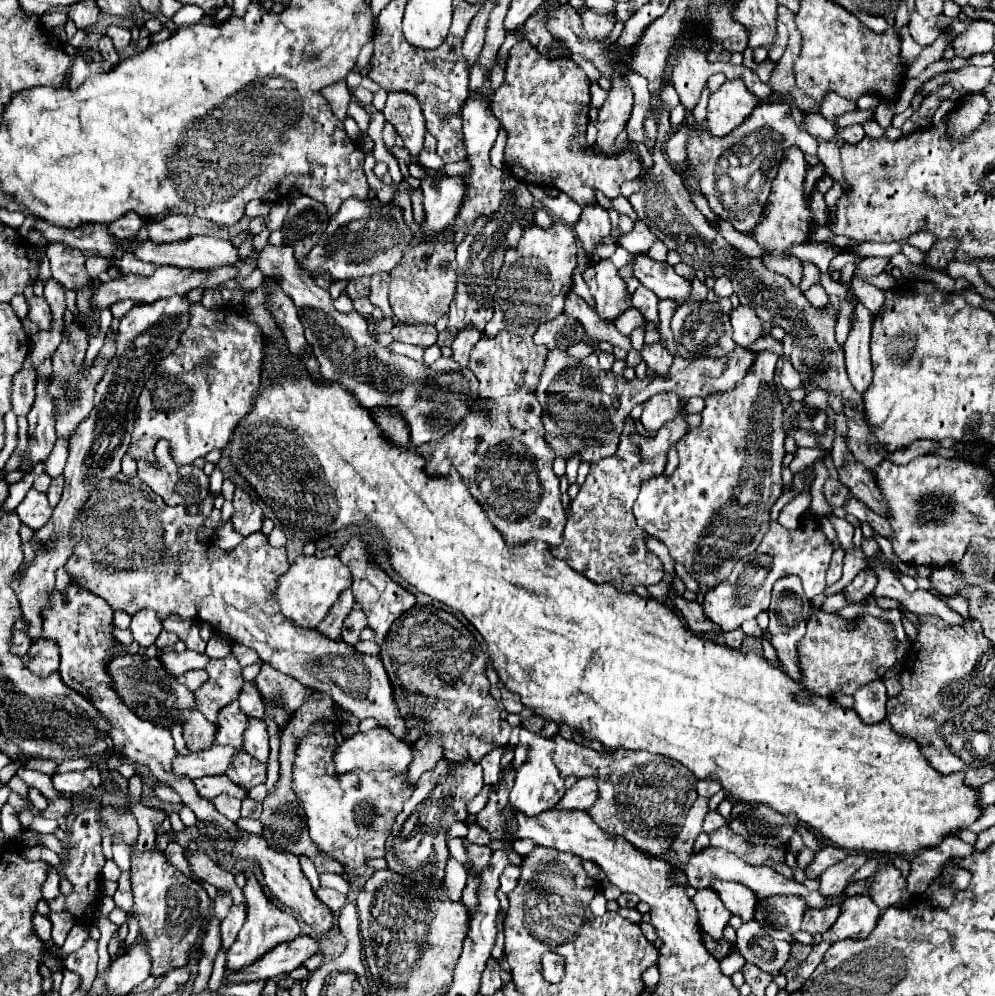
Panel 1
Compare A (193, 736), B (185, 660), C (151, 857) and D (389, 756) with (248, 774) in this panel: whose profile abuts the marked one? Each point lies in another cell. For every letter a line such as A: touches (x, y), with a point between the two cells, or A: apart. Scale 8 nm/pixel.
A: apart
B: apart
C: apart
D: apart

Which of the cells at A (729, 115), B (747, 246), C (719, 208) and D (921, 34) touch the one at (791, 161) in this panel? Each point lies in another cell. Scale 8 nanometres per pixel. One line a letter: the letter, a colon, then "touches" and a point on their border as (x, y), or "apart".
A: apart
B: touches (758, 246)
C: touches (764, 204)
D: apart

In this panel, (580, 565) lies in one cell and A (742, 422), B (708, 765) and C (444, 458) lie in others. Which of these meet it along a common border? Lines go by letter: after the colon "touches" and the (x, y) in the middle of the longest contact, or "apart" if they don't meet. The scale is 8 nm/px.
A: touches (635, 501)
B: touches (585, 576)
C: touches (562, 532)

